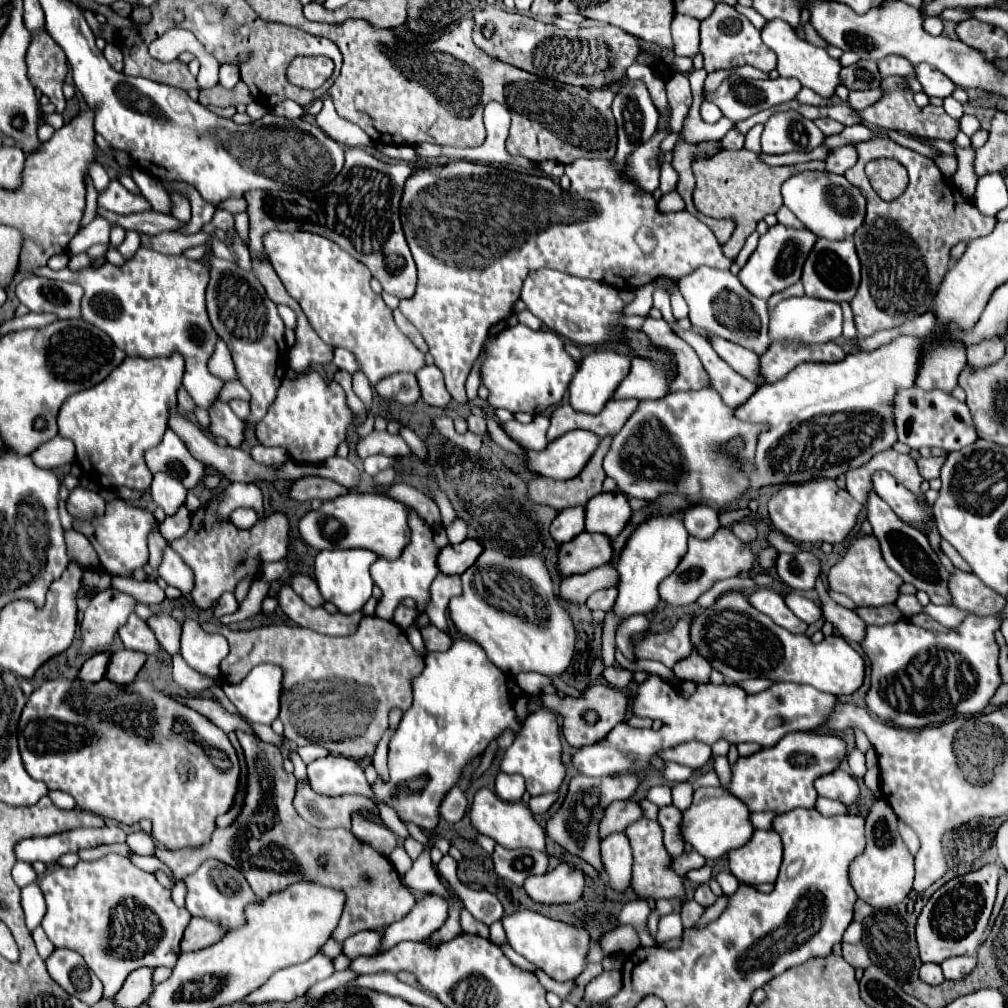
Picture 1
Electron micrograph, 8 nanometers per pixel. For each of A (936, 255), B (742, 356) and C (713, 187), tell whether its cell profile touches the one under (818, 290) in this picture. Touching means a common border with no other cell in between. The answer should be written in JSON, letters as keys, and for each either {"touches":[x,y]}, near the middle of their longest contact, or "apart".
{"A":{"touches":[860,268]},"B":"apart","C":"apart"}

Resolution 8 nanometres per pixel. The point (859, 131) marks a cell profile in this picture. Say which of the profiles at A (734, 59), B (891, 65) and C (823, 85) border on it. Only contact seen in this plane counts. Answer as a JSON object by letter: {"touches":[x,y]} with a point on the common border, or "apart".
{"A":"apart","B":"apart","C":"apart"}

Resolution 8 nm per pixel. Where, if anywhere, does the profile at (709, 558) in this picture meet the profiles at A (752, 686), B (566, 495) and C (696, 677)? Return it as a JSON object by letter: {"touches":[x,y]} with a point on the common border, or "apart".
{"A":"apart","B":"apart","C":"apart"}

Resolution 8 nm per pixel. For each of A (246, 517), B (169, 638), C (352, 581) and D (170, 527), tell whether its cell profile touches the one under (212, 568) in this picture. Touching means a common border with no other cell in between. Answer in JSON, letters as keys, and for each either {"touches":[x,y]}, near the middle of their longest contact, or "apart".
{"A":{"touches":[239,526]},"B":"apart","C":"apart","D":{"touches":[185,531]}}

